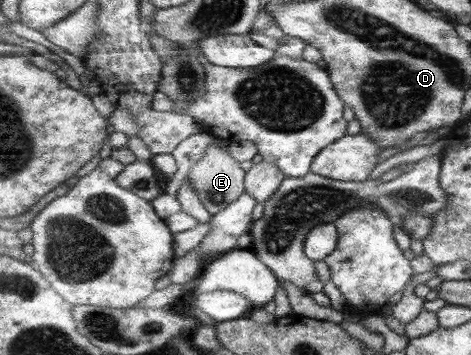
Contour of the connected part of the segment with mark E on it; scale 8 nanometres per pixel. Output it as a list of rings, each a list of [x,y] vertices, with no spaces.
[[[212,136],[211,144],[205,150],[203,157],[189,170],[187,181],[200,193],[205,207],[216,213],[227,209],[231,203],[235,203],[246,192],[245,169],[241,168],[241,163],[231,157],[229,152],[219,148],[217,142],[221,139]]]

